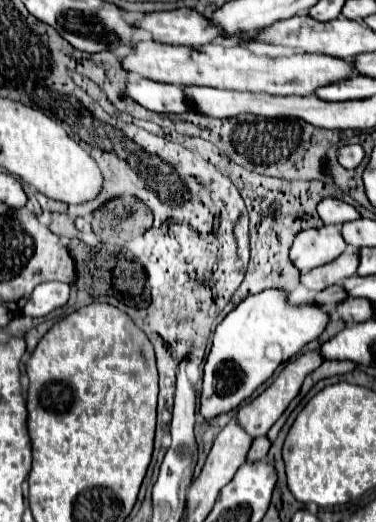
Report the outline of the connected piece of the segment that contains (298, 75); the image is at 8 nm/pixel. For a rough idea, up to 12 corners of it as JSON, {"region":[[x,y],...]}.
{"region":[[138,42],[122,60],[180,86],[298,94],[346,78],[324,54]]}

